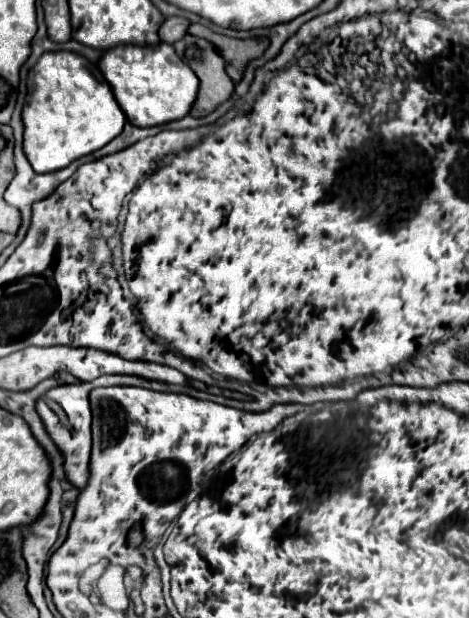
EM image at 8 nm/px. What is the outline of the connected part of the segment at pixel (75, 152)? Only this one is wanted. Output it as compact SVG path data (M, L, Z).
M61 50L45 52L29 72L23 124L23 152L31 168L43 174L61 170L73 160L109 144L121 134L125 126L125 114L115 102L111 86L95 76L89 60L81 54Z

